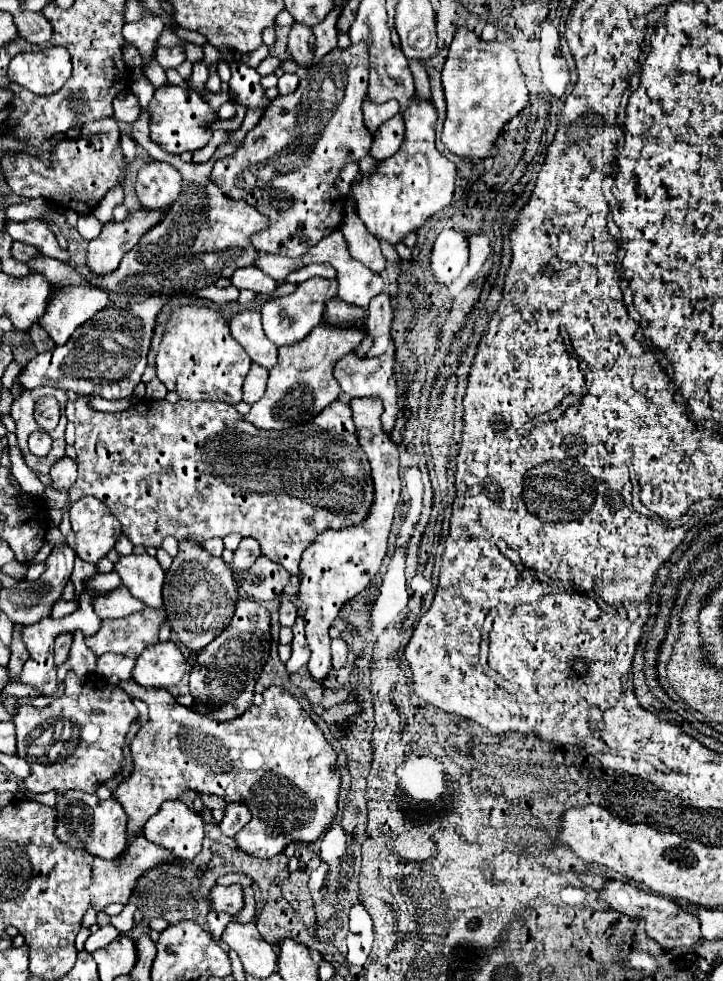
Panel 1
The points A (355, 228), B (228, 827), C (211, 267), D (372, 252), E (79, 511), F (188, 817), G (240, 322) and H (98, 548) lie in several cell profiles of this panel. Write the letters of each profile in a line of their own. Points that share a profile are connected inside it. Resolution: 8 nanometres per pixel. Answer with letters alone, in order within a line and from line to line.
A D
B
C
E H
F
G

